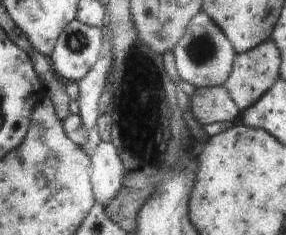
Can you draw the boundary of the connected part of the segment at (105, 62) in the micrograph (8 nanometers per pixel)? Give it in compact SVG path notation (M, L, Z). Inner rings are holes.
M104 29L98 61L90 67L90 71L86 73L84 79L77 83L79 85L77 102L80 108L78 115L84 123L84 129L88 132L96 125L101 114L98 110L98 99L100 98L100 91L104 89L104 83L106 83L110 61L112 61L112 37Z

